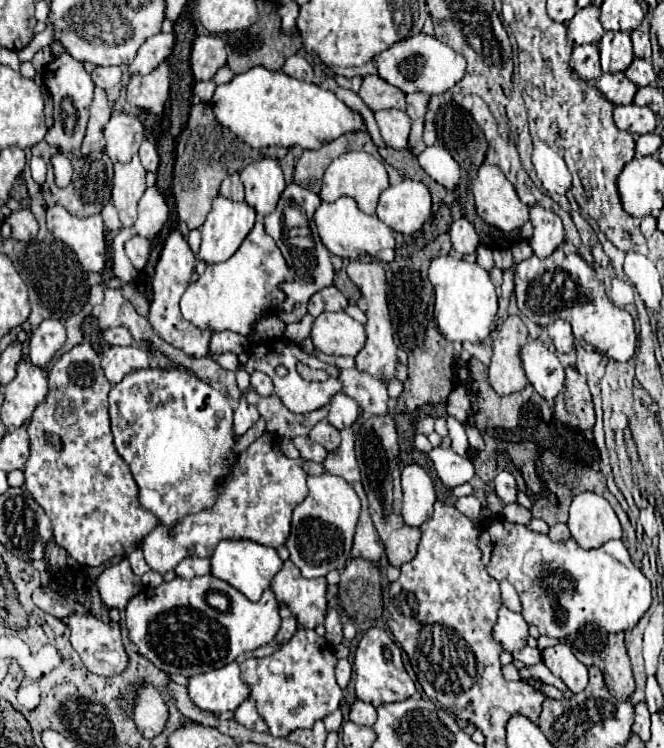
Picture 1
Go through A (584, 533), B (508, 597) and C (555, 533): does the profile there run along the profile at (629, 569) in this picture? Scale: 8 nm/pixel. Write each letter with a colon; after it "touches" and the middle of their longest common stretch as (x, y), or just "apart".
A: touches (593, 548)
B: touches (514, 592)
C: touches (557, 541)

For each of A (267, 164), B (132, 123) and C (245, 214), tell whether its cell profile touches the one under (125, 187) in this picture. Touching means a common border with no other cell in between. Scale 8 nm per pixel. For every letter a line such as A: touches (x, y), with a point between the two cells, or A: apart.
A: apart
B: touches (125, 161)
C: apart

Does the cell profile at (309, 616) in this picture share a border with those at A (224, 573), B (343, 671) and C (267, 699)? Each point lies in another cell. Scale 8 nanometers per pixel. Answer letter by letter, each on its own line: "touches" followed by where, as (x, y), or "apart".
A: touches (275, 574)
B: apart
C: touches (306, 628)

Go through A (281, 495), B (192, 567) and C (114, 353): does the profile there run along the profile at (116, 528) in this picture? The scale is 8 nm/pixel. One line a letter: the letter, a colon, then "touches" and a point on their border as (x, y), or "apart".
A: touches (147, 534)
B: apart
C: touches (103, 371)

